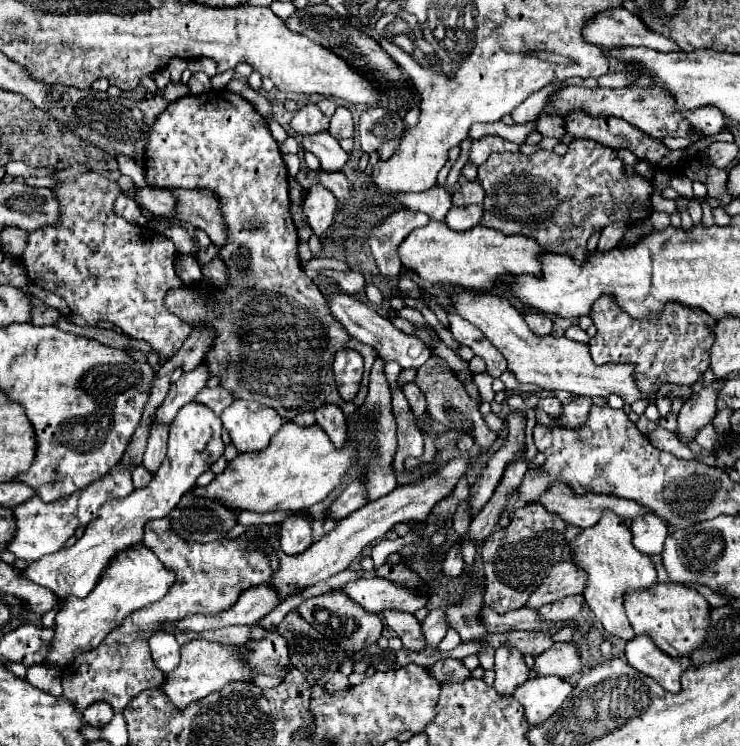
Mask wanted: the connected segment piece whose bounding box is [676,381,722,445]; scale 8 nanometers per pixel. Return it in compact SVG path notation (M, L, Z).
M714 381L684 403L682 411L678 413L678 429L676 429L676 435L684 445L694 441L698 431L708 423L712 423L716 415L716 393L720 387L722 381Z

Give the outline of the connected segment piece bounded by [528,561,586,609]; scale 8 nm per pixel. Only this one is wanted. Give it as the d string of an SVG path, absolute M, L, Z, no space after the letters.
M562 561L552 567L542 585L530 595L528 607L540 609L546 603L558 601L566 595L578 595L586 587L586 571L582 571L574 561Z

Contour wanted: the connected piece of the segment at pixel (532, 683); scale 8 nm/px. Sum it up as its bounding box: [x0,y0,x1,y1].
[514,675,572,725]

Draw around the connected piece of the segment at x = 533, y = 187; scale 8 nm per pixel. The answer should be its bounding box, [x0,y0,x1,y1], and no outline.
[478,139,654,263]

